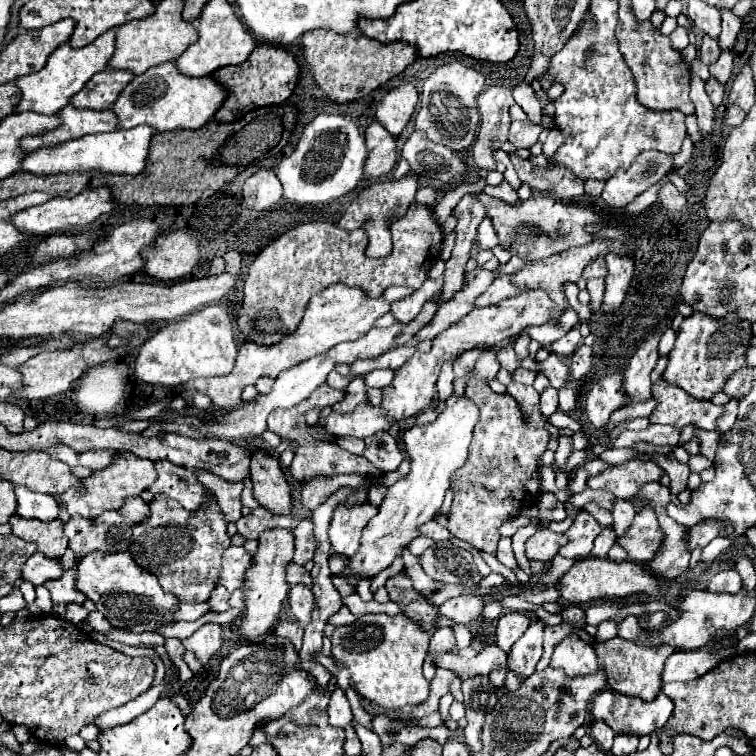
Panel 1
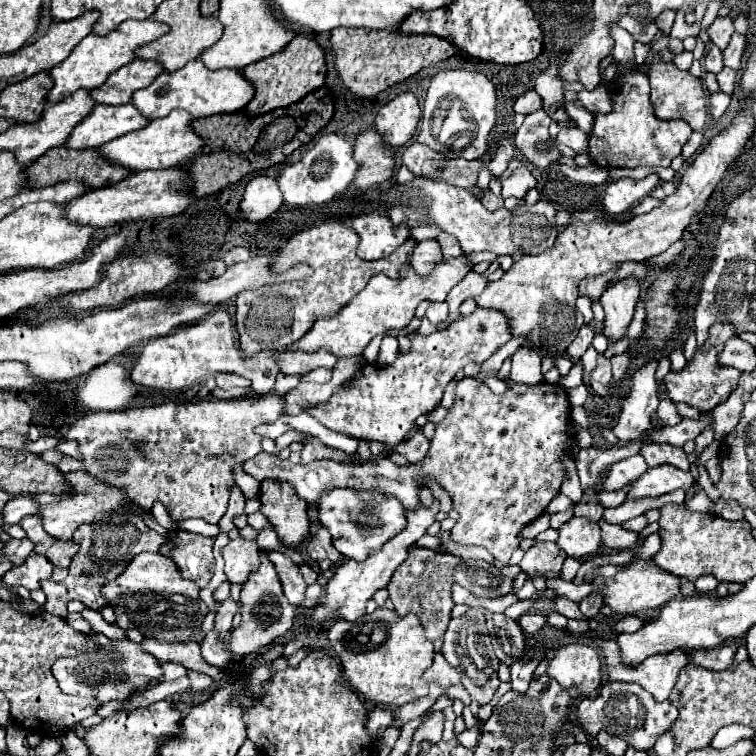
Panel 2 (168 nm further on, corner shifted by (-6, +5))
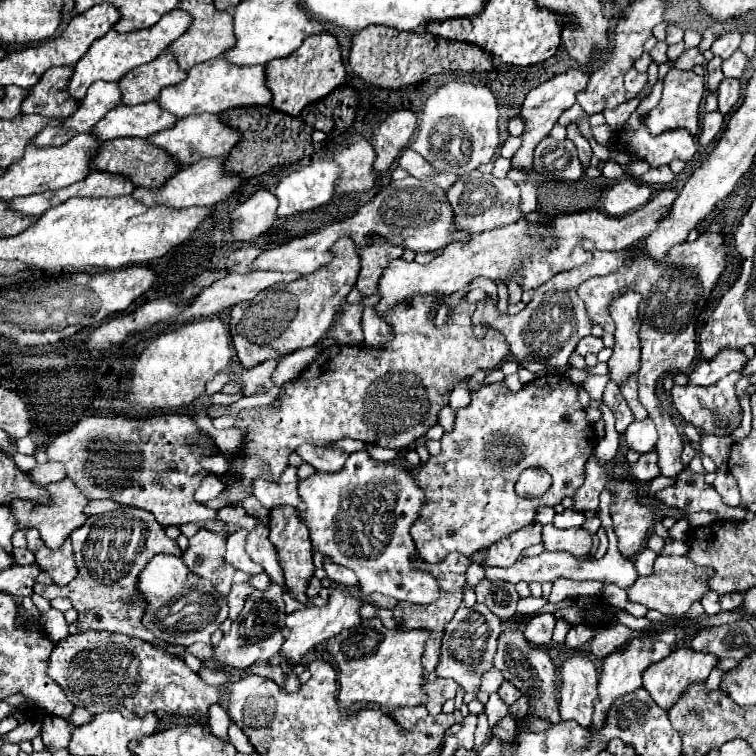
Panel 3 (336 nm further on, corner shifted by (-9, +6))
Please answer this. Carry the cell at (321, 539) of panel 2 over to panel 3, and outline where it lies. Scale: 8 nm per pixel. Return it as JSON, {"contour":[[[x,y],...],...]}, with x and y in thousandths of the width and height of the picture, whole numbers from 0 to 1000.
{"contour":[[[434,735],[429,738],[429,754],[431,754],[434,765],[450,775],[474,775],[474,765],[471,765],[468,754],[439,743],[439,738],[434,738]]]}

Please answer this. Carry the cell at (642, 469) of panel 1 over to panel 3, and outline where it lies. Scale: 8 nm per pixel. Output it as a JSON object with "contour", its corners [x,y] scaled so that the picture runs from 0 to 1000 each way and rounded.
{"contour":[[[902,622],[894,630],[894,638],[873,651],[868,651],[868,661],[884,667],[884,669],[897,669],[905,672],[907,677],[947,677],[952,688],[984,688],[989,672],[966,672],[955,664],[950,651],[931,638],[931,630],[918,627],[913,622]]]}

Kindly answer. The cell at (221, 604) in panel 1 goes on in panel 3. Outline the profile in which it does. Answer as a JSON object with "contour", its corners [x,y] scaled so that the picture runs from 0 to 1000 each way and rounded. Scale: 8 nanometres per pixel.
{"contour":[[[347,757],[344,759],[332,762],[324,771],[336,776],[337,779],[349,782],[354,779],[357,766],[351,757]]]}

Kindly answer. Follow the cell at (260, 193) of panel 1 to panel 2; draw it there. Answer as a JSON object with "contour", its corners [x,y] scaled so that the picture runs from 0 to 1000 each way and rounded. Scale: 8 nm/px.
{"contour":[[[335,234],[324,247],[324,258],[316,276],[324,292],[348,295],[372,274],[372,269],[374,269],[374,258],[364,237]]]}

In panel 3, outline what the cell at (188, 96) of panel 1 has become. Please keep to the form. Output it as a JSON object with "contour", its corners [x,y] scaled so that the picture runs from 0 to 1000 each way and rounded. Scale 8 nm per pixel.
{"contour":[[[294,74],[272,79],[267,85],[257,85],[249,93],[243,108],[214,116],[209,127],[209,138],[230,151],[233,156],[243,156],[251,151],[291,151],[302,143],[323,143],[323,140],[347,140],[360,130],[357,119],[349,111],[349,87],[310,87],[299,82]]]}

